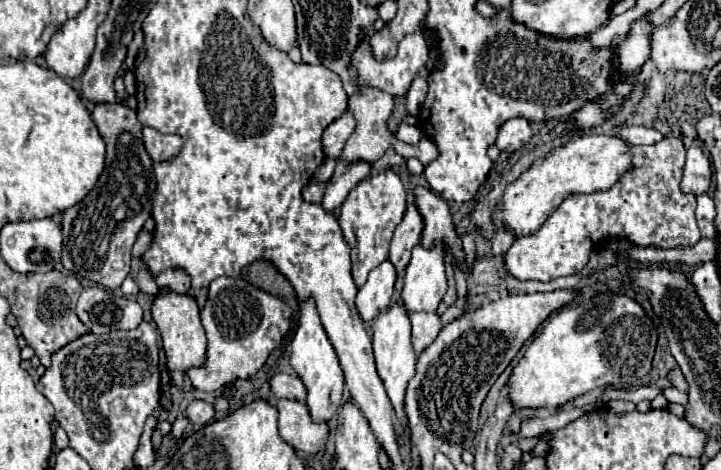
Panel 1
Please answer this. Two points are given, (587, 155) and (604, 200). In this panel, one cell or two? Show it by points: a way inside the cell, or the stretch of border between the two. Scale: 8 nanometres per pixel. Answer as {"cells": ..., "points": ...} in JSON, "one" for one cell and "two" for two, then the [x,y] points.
{"cells":"two","points":[[532,233],[535,233],[545,223],[547,217],[552,215],[569,195],[609,190],[625,173],[632,171],[631,146]]}

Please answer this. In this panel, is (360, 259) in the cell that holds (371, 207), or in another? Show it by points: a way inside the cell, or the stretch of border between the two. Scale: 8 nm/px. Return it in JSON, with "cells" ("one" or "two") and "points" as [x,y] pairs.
{"cells":"one","points":[[369,233]]}

